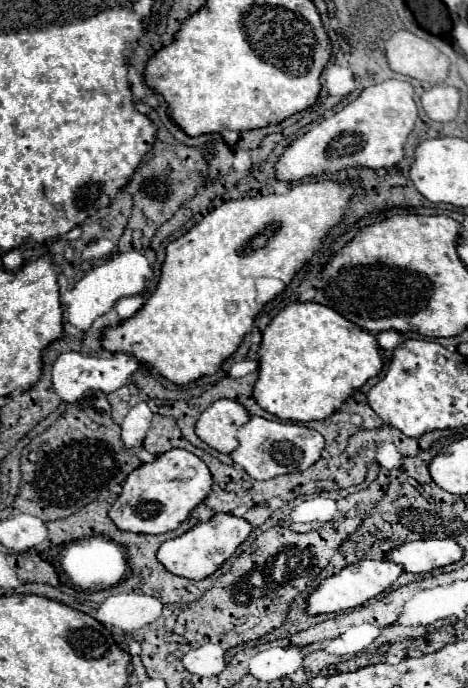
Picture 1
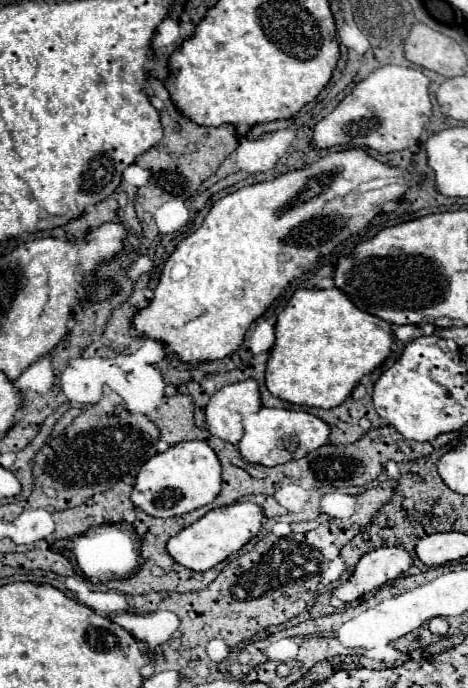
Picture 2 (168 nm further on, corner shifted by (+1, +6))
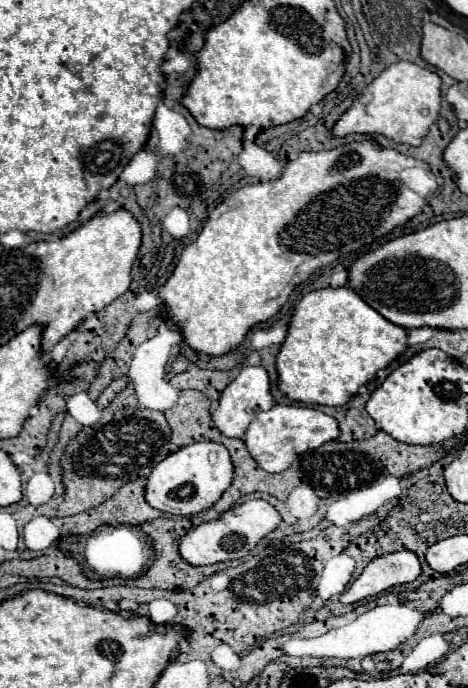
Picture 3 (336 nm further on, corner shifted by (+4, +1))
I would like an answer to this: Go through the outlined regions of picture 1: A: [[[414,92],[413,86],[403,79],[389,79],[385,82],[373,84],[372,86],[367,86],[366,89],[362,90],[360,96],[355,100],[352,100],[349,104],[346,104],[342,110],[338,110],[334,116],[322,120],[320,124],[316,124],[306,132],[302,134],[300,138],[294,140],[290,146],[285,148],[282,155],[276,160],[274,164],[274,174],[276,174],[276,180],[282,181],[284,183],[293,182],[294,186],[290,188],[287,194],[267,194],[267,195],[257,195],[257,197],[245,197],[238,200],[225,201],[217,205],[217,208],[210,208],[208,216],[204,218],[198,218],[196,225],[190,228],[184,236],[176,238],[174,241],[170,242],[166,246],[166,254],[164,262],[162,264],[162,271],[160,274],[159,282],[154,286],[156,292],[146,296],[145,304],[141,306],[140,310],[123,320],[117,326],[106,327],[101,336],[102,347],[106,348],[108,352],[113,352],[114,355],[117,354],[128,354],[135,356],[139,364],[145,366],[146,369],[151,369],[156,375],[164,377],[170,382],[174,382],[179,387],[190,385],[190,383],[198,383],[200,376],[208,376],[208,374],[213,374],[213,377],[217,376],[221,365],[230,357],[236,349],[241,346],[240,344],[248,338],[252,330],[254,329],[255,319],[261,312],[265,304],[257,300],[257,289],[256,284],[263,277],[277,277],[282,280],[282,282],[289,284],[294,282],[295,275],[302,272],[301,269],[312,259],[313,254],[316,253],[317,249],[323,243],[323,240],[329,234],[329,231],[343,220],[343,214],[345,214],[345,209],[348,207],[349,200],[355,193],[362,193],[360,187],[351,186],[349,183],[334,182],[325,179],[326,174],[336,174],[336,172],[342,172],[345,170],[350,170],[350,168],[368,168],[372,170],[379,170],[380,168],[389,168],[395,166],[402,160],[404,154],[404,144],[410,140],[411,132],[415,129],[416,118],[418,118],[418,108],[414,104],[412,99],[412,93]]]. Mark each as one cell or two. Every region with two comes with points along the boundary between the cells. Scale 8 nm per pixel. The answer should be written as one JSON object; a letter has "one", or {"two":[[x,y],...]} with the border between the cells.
{"A":{"two":[[324,178],[306,179],[294,184]]}}

